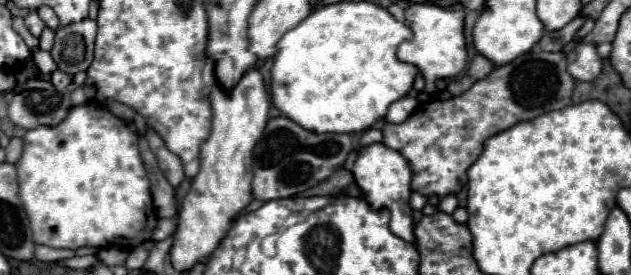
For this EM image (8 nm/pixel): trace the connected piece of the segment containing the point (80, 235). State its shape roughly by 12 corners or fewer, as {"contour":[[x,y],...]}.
{"contour":[[92,100],[28,130],[36,244],[152,240],[138,138]]}

